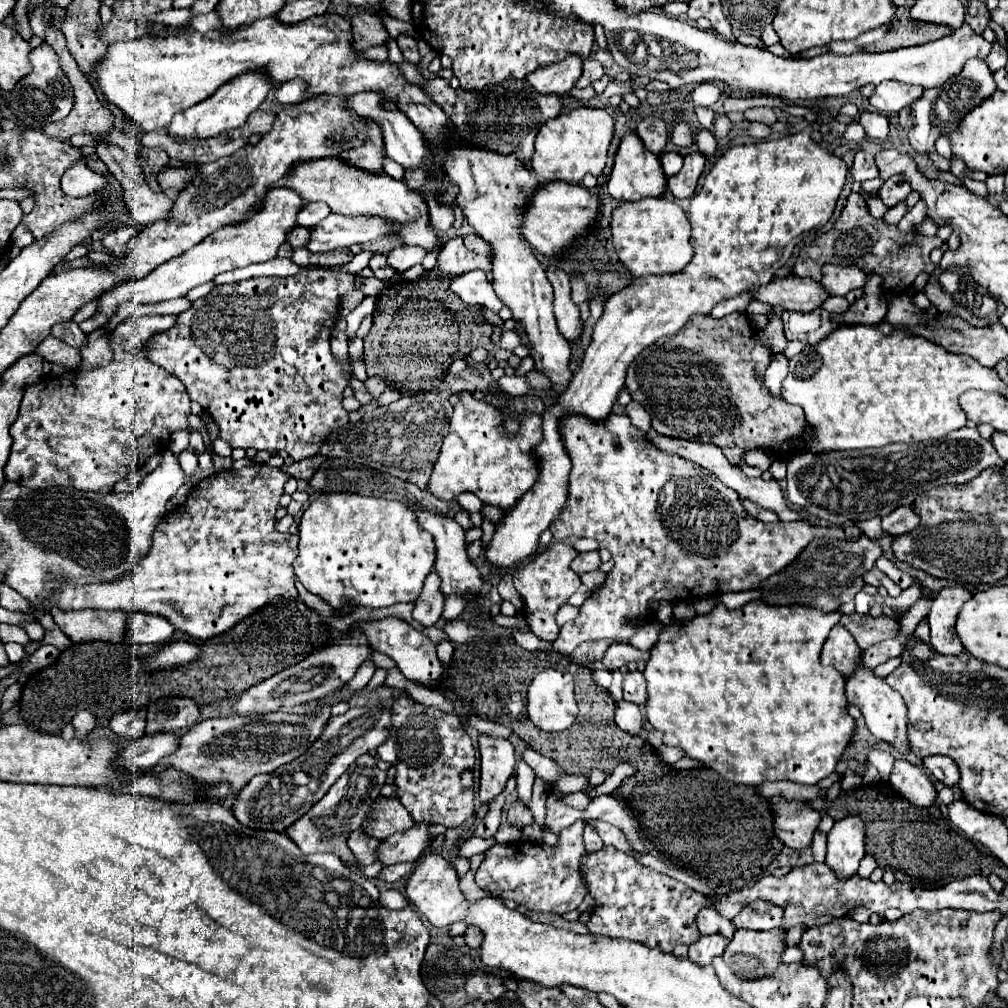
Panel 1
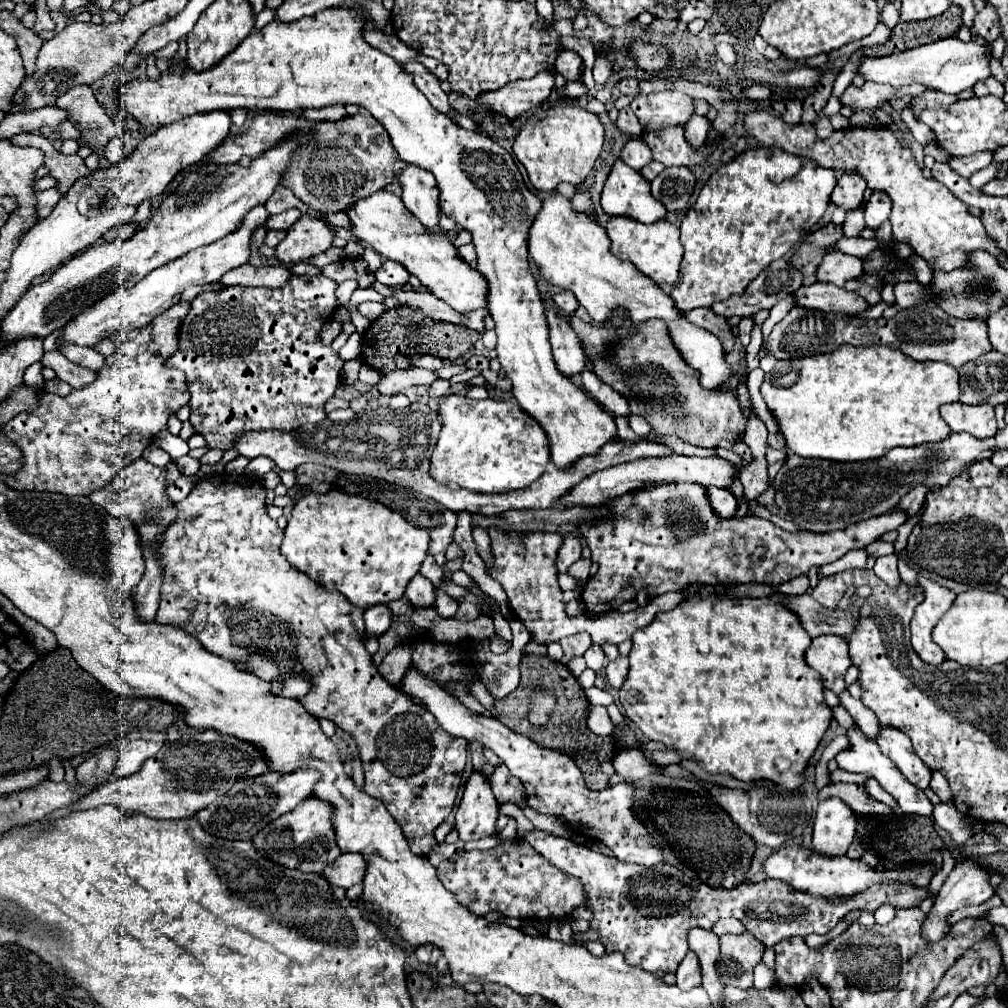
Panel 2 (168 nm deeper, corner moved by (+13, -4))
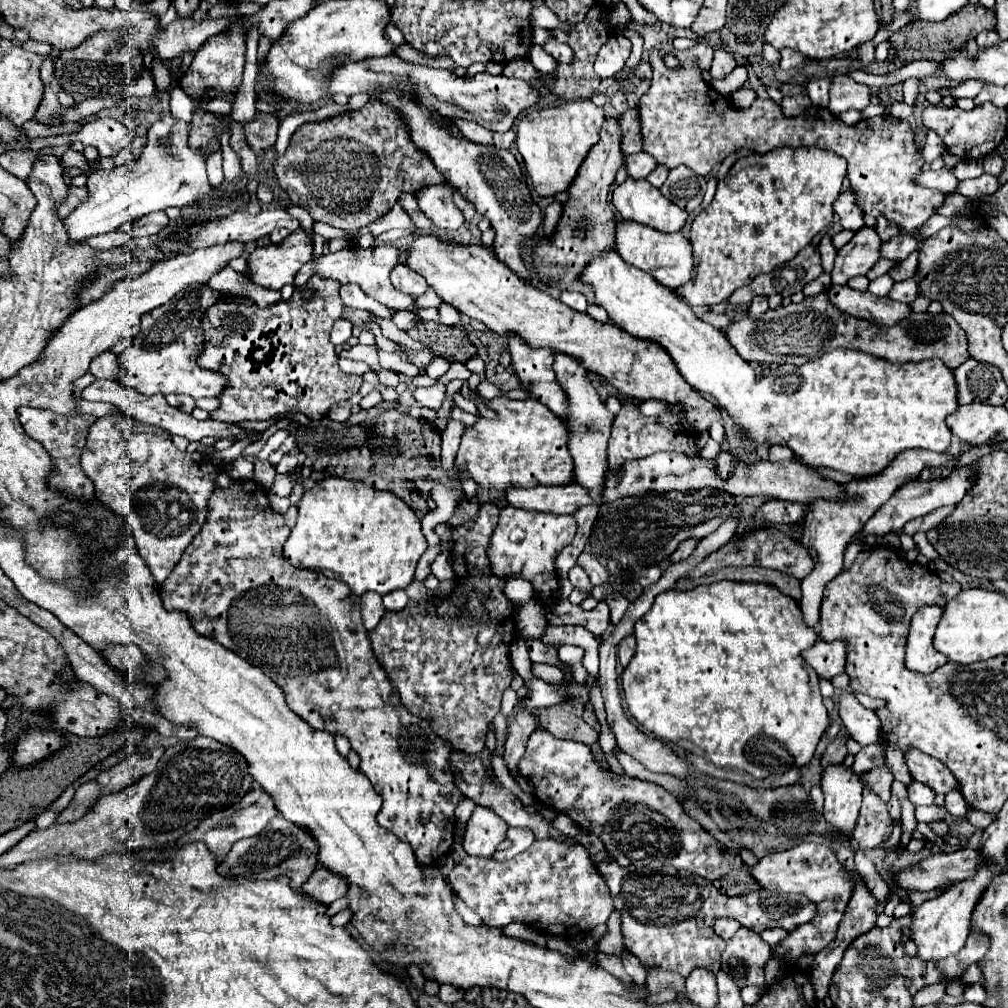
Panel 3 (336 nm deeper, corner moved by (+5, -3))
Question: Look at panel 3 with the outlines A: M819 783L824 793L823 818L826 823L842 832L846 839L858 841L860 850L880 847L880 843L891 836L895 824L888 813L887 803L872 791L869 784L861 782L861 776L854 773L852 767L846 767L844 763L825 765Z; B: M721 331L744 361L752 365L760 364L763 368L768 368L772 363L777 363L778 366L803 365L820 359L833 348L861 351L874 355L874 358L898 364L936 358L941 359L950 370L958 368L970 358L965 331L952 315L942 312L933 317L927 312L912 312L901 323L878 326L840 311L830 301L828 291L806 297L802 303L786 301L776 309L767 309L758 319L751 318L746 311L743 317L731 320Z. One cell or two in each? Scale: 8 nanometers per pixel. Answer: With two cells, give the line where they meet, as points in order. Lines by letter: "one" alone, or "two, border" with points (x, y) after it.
A: two, border (863, 784), (862, 800), (857, 818), (849, 833), (851, 837)
B: one

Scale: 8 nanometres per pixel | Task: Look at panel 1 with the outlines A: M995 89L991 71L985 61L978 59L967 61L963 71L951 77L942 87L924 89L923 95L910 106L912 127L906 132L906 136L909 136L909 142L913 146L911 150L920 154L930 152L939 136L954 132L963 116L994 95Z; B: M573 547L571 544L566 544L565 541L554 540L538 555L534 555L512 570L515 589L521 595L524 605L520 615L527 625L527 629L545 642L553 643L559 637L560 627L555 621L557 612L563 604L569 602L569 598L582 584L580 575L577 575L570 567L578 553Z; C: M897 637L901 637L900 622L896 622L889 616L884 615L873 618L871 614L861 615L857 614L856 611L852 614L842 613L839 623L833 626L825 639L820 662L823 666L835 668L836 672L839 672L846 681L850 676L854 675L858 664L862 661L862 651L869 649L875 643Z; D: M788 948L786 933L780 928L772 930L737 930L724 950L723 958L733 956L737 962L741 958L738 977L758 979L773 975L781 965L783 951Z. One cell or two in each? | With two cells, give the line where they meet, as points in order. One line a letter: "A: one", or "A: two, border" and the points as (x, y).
A: one
B: one
C: two, border (839, 623), (848, 631), (861, 651)
D: one

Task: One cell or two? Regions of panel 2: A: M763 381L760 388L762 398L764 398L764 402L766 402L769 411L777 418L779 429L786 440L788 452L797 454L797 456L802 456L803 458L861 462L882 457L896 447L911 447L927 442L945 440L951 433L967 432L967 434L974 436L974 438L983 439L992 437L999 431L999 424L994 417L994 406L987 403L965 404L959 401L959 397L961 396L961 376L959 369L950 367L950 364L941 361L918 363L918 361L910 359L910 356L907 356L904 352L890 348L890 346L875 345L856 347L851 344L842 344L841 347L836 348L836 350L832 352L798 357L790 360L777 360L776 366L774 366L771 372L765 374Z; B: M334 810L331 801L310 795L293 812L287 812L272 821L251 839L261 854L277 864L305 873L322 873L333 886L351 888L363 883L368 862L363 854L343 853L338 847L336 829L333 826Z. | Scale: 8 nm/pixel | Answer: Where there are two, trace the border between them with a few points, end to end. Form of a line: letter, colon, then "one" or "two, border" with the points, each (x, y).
A: two, border (958, 401), (944, 403), (938, 409), (941, 418), (951, 432)
B: two, border (342, 852), (331, 863), (320, 872)

